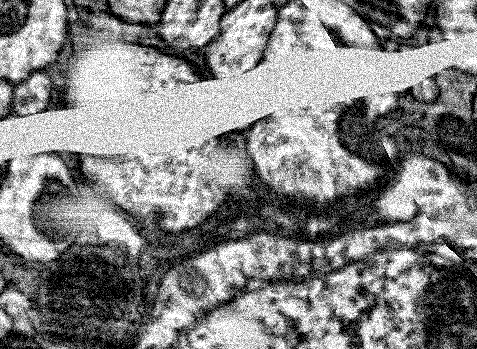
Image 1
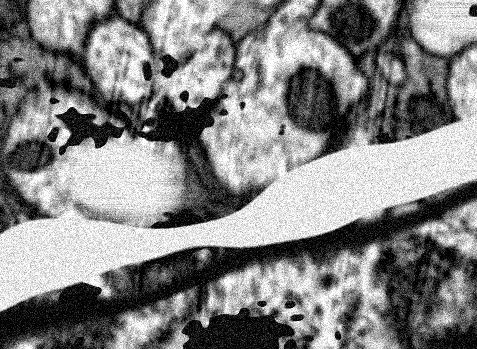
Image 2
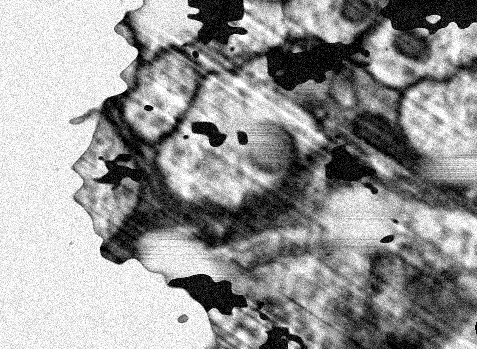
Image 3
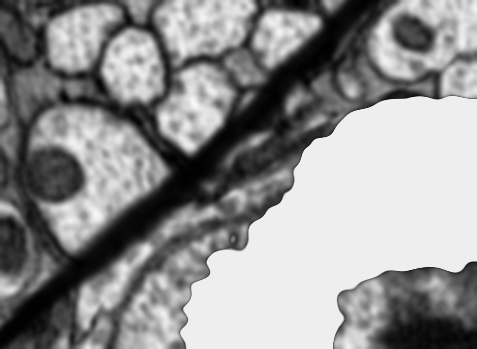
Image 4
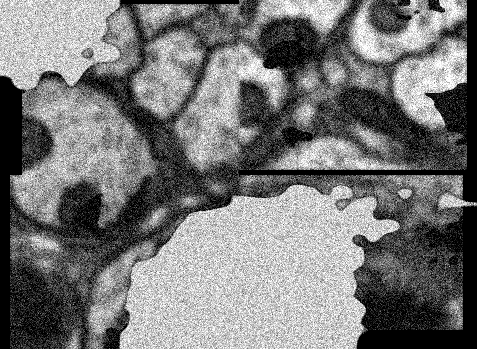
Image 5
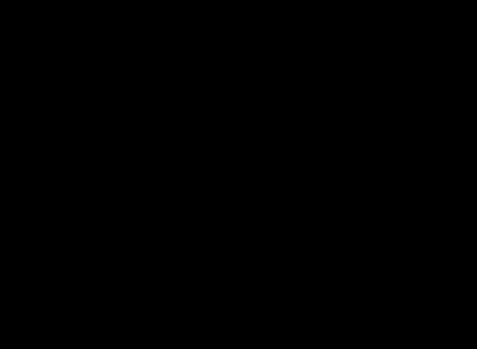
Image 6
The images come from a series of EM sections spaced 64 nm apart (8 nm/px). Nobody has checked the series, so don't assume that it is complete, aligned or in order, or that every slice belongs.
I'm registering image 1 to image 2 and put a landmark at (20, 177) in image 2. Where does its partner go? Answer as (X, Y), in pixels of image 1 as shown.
(94, 163)

